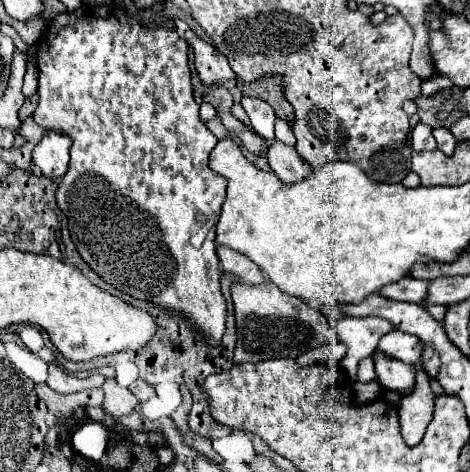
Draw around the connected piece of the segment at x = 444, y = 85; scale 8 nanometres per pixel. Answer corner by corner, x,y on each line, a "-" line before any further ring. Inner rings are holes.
436,75
430,80
423,82
421,88
424,96
432,96
439,91
451,89
453,86
454,83
450,79

